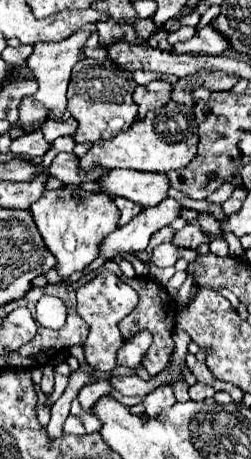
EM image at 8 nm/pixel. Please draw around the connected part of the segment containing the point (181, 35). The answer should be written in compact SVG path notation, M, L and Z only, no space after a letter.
M182 27L182 29L174 31L174 33L170 33L168 43L170 43L170 45L176 45L178 41L188 41L194 33L196 33L196 29L192 29L192 27Z

